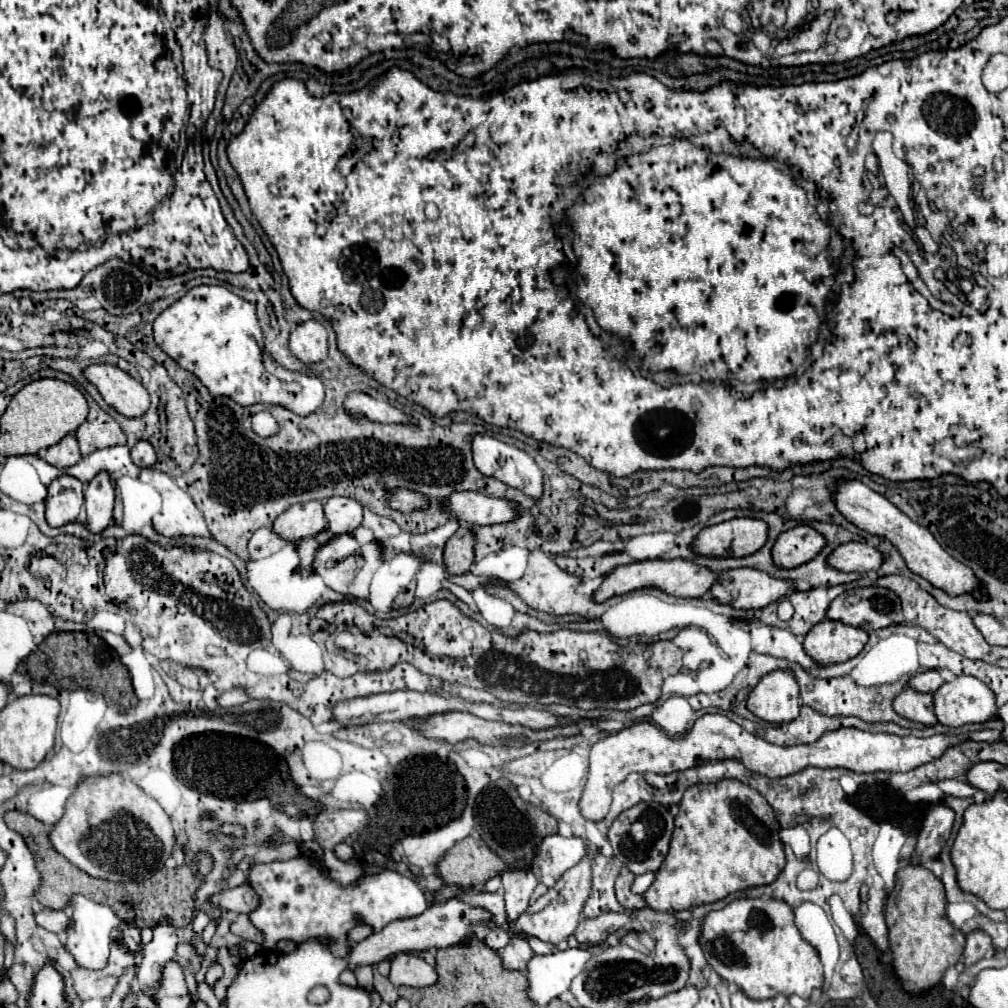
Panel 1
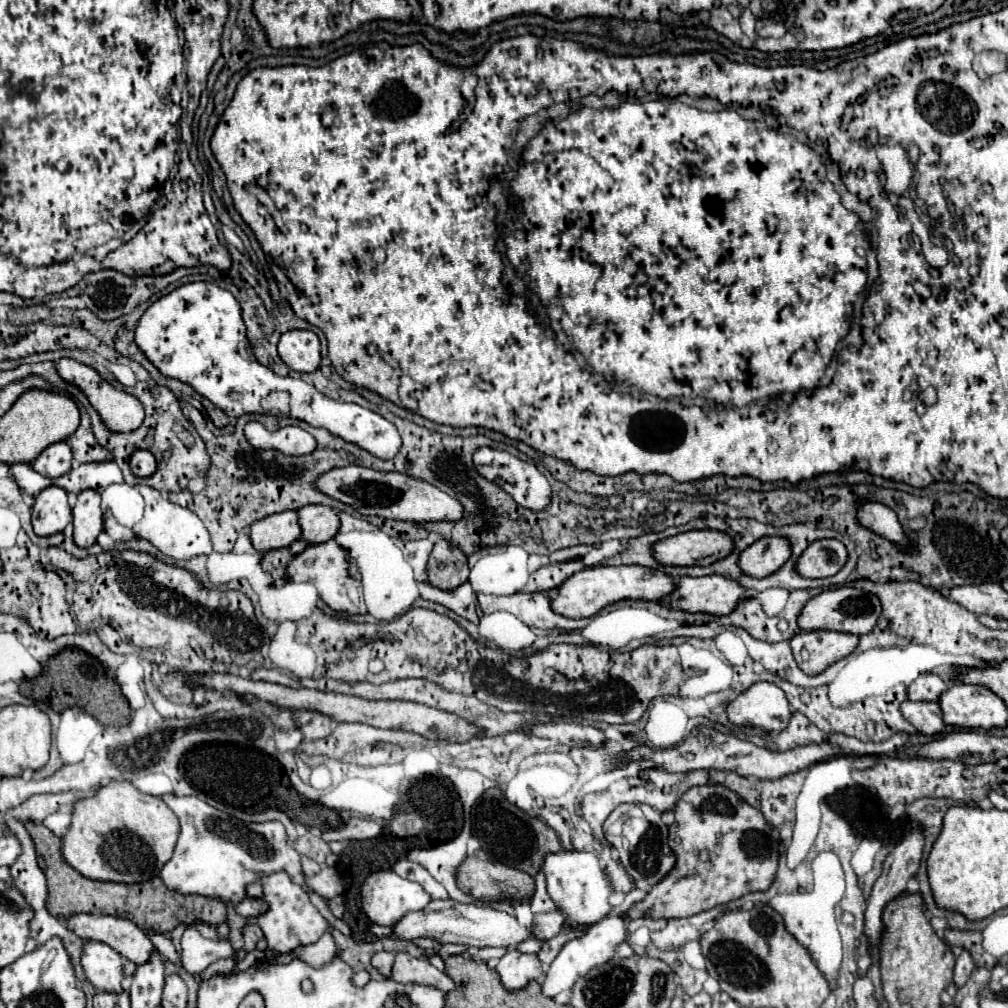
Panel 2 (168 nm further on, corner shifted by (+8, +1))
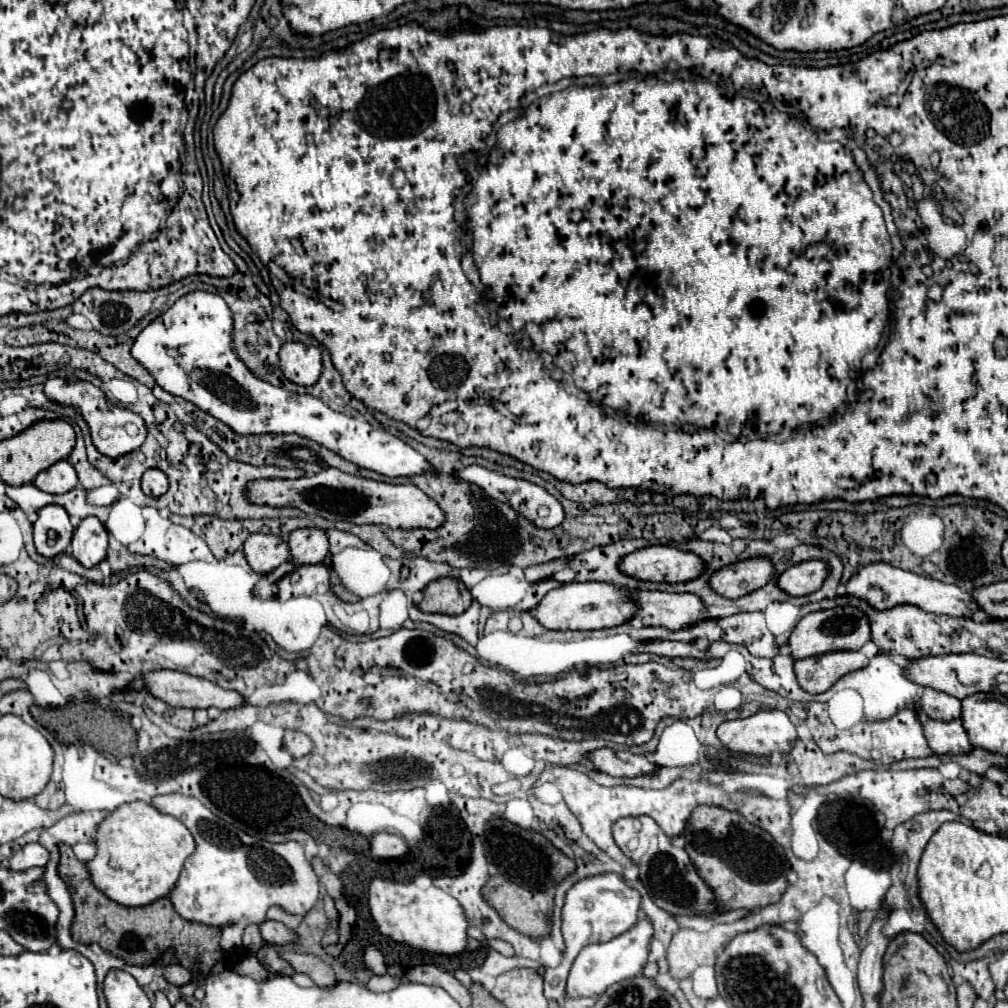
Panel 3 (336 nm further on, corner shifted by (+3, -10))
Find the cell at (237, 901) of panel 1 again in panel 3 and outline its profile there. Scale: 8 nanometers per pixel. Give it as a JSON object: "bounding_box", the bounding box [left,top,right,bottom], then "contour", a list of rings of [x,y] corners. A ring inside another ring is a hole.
{"bounding_box":[259,920,295,944],"contour":[[[275,920],[259,922],[259,932],[261,932],[263,940],[269,944],[289,944],[295,940],[295,934],[287,926],[283,926],[281,922],[275,922]]]}

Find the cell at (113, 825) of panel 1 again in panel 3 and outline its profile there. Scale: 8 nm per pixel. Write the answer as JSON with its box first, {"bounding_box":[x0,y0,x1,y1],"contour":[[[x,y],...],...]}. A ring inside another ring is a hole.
{"bounding_box":[87,800,195,906],"contour":[[[141,800],[121,804],[117,810],[107,814],[107,818],[99,824],[95,832],[95,846],[97,854],[93,860],[87,862],[91,880],[93,884],[97,884],[97,888],[101,888],[101,892],[105,892],[105,896],[123,906],[145,906],[155,902],[157,898],[167,896],[179,878],[185,858],[195,850],[193,836],[183,822],[159,812],[157,808],[153,808],[153,804]]]}

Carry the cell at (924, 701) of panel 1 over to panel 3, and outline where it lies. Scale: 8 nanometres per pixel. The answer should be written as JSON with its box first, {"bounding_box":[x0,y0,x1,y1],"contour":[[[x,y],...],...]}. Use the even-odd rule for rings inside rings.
{"bounding_box":[923,718,971,754],"contour":[[[927,718],[923,722],[923,732],[929,748],[935,754],[961,754],[971,750],[971,744],[963,730],[961,720],[943,722],[943,720]]]}

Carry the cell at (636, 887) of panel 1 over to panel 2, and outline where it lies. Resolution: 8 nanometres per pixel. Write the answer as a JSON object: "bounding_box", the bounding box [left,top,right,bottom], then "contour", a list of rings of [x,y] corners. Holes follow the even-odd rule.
{"bounding_box":[542,889,646,997],"contour":[[[632,889],[632,891],[626,895],[626,899],[624,899],[620,905],[616,905],[616,907],[608,913],[608,917],[604,917],[604,921],[600,921],[600,925],[590,925],[590,927],[588,927],[588,933],[584,933],[584,935],[580,935],[580,937],[568,941],[568,943],[564,945],[564,949],[558,953],[558,957],[552,961],[552,965],[550,965],[548,973],[546,973],[546,979],[544,979],[544,983],[542,983],[544,995],[556,997],[560,991],[570,989],[580,977],[586,977],[592,969],[602,967],[604,963],[612,961],[614,955],[616,955],[616,951],[618,951],[618,945],[628,939],[628,929],[626,929],[626,925],[628,925],[628,921],[630,921],[630,919],[628,919],[628,911],[630,911],[632,905],[636,905],[636,903],[642,901],[644,897],[646,897],[644,891]]]}

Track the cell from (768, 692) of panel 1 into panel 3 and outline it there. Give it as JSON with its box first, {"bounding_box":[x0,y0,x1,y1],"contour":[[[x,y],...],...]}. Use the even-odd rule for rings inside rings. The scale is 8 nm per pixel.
{"bounding_box":[717,710,797,756],"contour":[[[759,710],[753,716],[739,718],[739,720],[727,720],[717,728],[719,740],[733,752],[745,752],[745,754],[757,754],[757,756],[769,756],[773,752],[789,752],[797,740],[797,732],[789,716],[781,710]]]}

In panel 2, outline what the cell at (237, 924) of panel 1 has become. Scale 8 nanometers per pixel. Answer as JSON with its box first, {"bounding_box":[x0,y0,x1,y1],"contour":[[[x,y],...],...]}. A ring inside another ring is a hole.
{"bounding_box":[244,921,264,951],"contour":[[[252,921],[248,927],[244,927],[244,951],[254,951],[256,943],[264,937],[262,929]]]}

